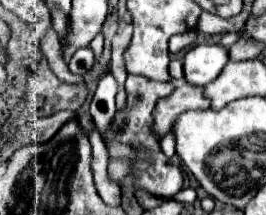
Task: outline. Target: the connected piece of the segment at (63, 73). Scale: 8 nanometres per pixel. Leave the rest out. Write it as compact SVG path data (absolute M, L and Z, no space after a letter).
M48 30L42 38L42 52L48 60L48 66L50 70L58 76L58 80L69 84L78 84L84 82L82 76L72 74L66 66L66 60L64 60L64 54L62 54L62 46L60 46L60 40L56 38L56 32L54 30Z

